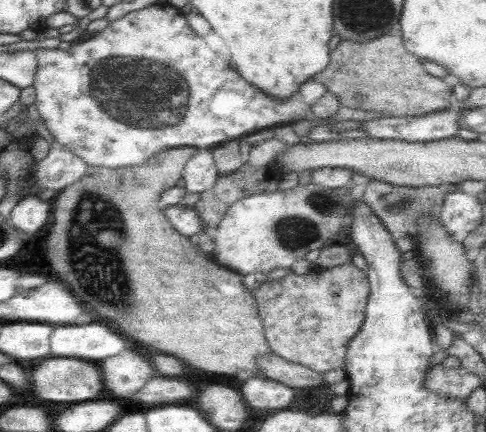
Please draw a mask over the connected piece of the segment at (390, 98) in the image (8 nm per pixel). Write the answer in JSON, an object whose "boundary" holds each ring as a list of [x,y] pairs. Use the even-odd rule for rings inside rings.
{"boundary":[[[397,28],[374,40],[358,42],[340,40],[330,51],[326,68],[312,76],[320,80],[326,91],[338,99],[338,106],[362,112],[378,112],[378,116],[410,117],[440,111],[453,102],[451,87],[441,78],[426,74],[422,61],[404,50]]]}

